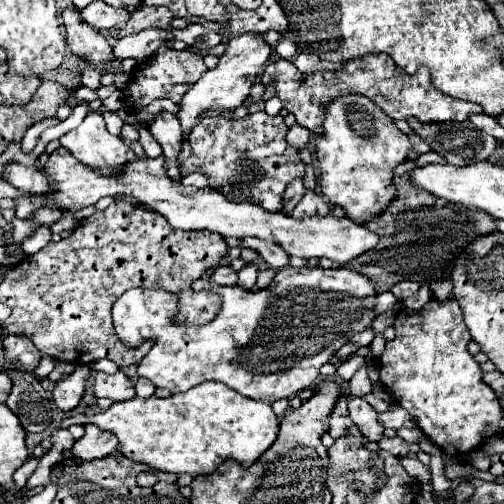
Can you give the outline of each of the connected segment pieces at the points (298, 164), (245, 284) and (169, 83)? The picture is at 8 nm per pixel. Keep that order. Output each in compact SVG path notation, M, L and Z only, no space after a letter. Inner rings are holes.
M265 111L247 113L241 119L203 117L189 135L191 157L179 167L183 175L193 171L207 175L209 187L227 199L257 203L267 211L281 211L281 199L291 179L305 175L305 165L295 147L285 141L283 117L269 117Z
M253 264L246 265L237 273L237 284L244 289L250 290L257 281L258 268Z
M157 49L151 59L143 61L133 71L131 81L129 81L129 87L127 87L127 95L133 101L123 101L123 105L127 109L131 109L131 111L137 111L137 109L145 107L147 103L151 103L153 99L159 99L159 97L167 97L167 99L179 103L181 101L181 95L201 77L203 71L207 71L207 67L203 63L203 57L199 57L195 53L175 51L175 49L163 49L159 53L159 49Z

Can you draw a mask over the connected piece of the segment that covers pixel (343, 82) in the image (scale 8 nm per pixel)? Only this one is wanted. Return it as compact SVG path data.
M387 54L363 55L361 59L347 61L339 71L319 71L319 73L299 73L297 67L287 59L277 59L263 69L261 75L263 85L273 85L277 97L283 101L283 107L295 115L301 127L307 127L313 133L321 133L323 117L321 111L323 103L333 101L345 93L361 93L379 105L391 119L407 119L409 115L421 119L423 123L431 121L467 121L473 113L483 113L481 105L453 99L441 91L437 91L429 83L429 71L419 69L415 75L407 75L393 63Z

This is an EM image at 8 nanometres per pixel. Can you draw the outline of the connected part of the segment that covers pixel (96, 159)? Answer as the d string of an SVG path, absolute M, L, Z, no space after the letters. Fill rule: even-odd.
M89 111L83 123L59 141L75 159L105 175L117 173L129 159L135 159L131 147L125 145L121 137L115 137L105 129L105 121L99 111Z

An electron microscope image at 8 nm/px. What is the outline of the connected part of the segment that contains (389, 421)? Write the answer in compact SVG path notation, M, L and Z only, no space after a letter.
M393 405L387 413L379 415L379 421L385 425L385 427L391 427L391 429L401 429L401 427L415 427L415 421L413 417L401 409L399 405Z

